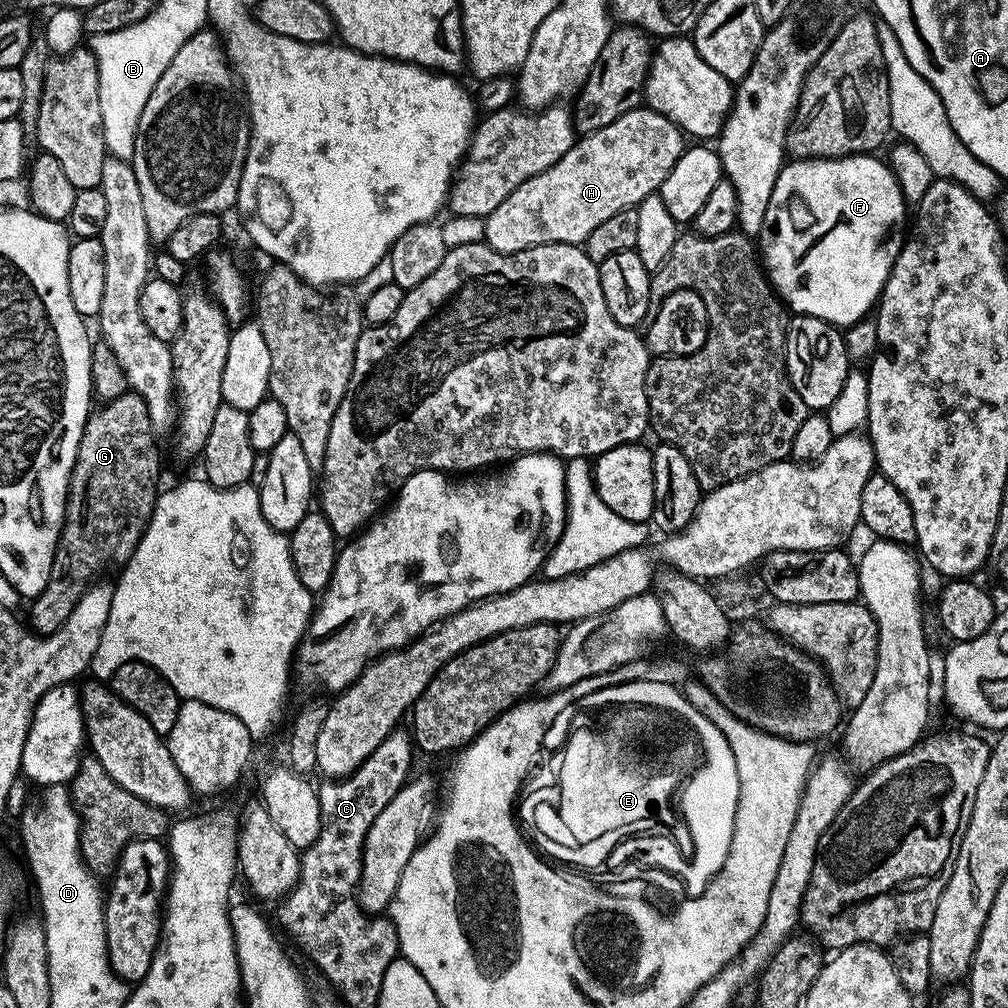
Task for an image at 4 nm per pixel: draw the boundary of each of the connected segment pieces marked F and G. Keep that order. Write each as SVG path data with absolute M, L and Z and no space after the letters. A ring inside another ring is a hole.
M865 154L829 160L793 159L778 174L770 206L766 206L766 222L762 222L758 237L758 255L769 284L793 313L822 318L847 330L877 307L884 283L906 239L906 201L900 183L891 167L878 157Z
M134 391L123 392L118 398L97 407L88 417L88 424L78 446L72 477L68 479L68 505L64 507L64 525L54 550L50 578L46 590L31 601L32 624L37 637L49 636L59 630L70 618L78 598L97 579L96 576L111 560L127 562L138 546L140 536L152 517L160 484L160 450L156 446L157 433L143 398Z

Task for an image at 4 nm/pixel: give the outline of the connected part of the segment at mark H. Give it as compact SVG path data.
M647 106L630 110L626 114L622 114L622 118L610 122L610 126L602 126L602 130L581 135L573 148L566 154L562 154L562 158L558 158L558 162L554 162L554 166L550 166L550 170L542 170L542 174L538 174L534 178L522 182L522 186L518 186L518 190L514 190L514 194L510 194L510 198L506 198L506 202L502 202L502 206L498 206L498 210L494 210L484 220L483 243L487 244L488 247L492 248L495 252L521 252L522 250L533 248L539 244L583 245L584 240L590 238L590 234L594 234L594 230L597 226L599 226L601 222L606 222L606 218L618 214L618 210L636 208L647 196L659 193L666 174L670 174L674 162L678 162L678 158L684 153L685 147L685 133L681 132L674 122L670 122L670 118L653 112L652 109Z

